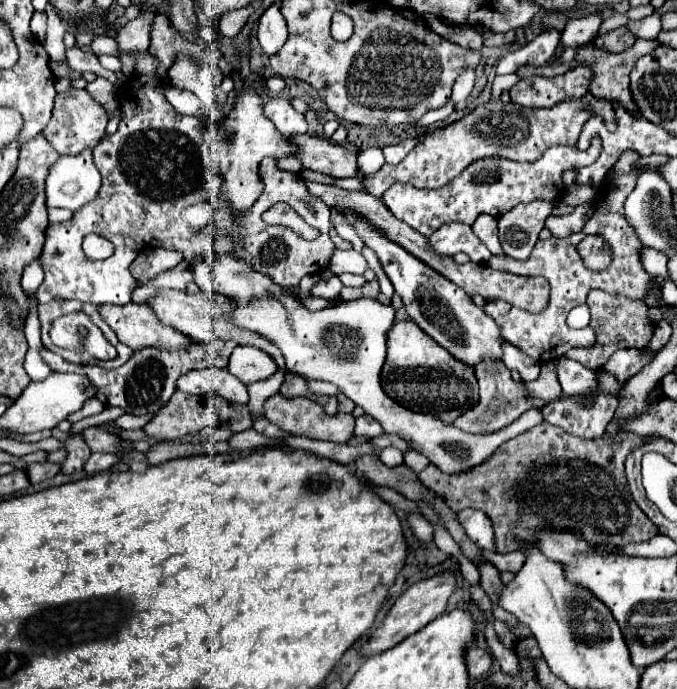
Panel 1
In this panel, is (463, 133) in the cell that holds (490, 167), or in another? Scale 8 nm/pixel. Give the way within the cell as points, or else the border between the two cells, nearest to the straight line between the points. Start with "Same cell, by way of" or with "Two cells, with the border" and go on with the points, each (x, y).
Two cells, with the border (438, 189), (453, 181), (455, 176), (458, 176), (475, 160), (500, 156), (522, 163), (535, 162), (543, 154)

